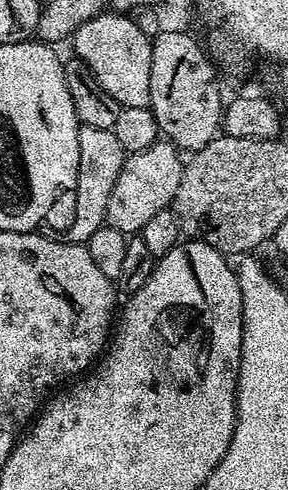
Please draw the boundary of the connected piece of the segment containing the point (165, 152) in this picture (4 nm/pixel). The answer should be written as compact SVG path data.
M158 141L147 149L126 154L123 169L111 188L111 197L107 200L106 224L119 229L127 237L136 236L155 217L155 213L170 210L175 193L179 189L183 155L172 143Z

